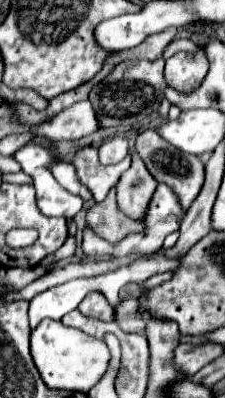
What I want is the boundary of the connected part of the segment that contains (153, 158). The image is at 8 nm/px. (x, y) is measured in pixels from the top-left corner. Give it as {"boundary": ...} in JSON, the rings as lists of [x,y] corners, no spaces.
{"boundary":[[[143,130],[137,136],[135,150],[143,158],[147,170],[151,172],[151,176],[157,182],[165,182],[175,192],[175,196],[179,198],[181,208],[187,210],[191,206],[191,202],[195,200],[195,196],[199,196],[199,192],[203,188],[203,180],[205,180],[205,166],[199,160],[199,156],[191,156],[191,154],[179,152],[175,146],[167,144],[155,130]]]}

